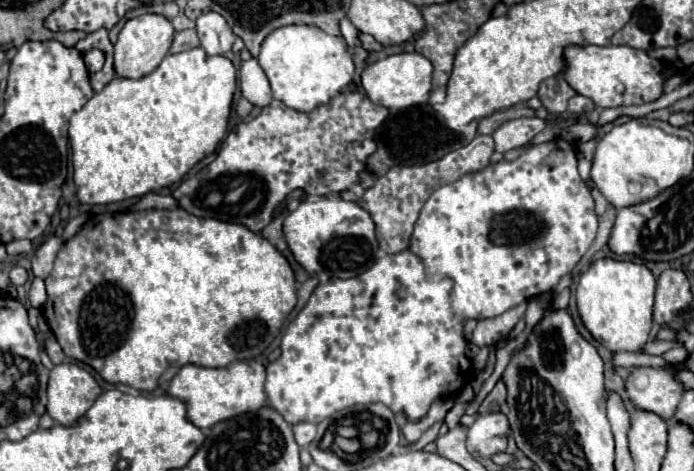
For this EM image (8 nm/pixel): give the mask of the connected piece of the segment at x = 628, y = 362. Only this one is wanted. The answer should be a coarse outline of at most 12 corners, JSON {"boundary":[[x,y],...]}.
{"boundary":[[614,353],[614,367],[668,367],[648,353]]}

